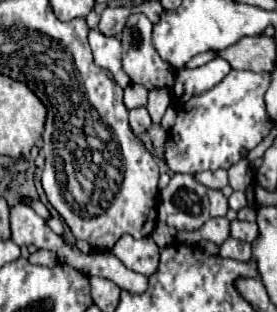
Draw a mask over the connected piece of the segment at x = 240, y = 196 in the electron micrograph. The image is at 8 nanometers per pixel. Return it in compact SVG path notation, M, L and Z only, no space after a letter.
M234 191L228 199L229 208L239 211L248 206L246 195L244 191Z

